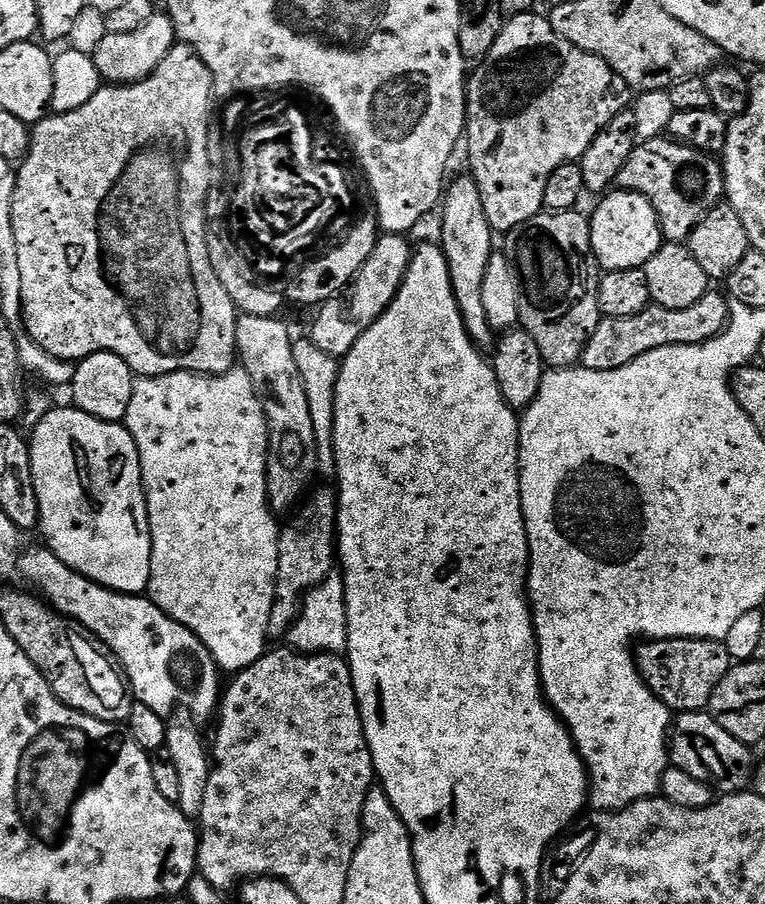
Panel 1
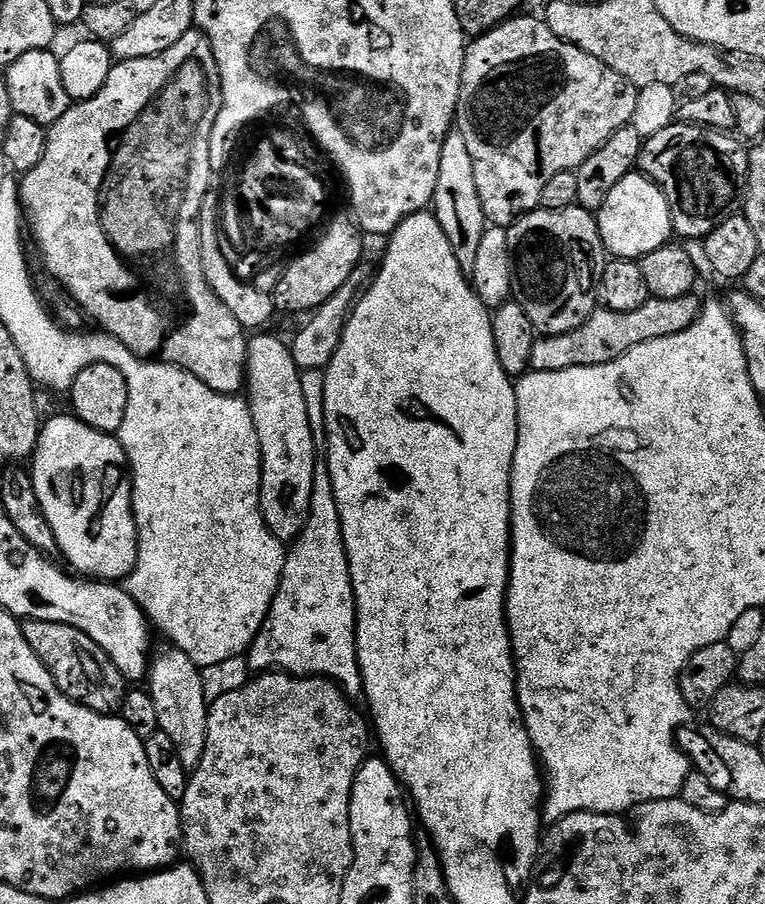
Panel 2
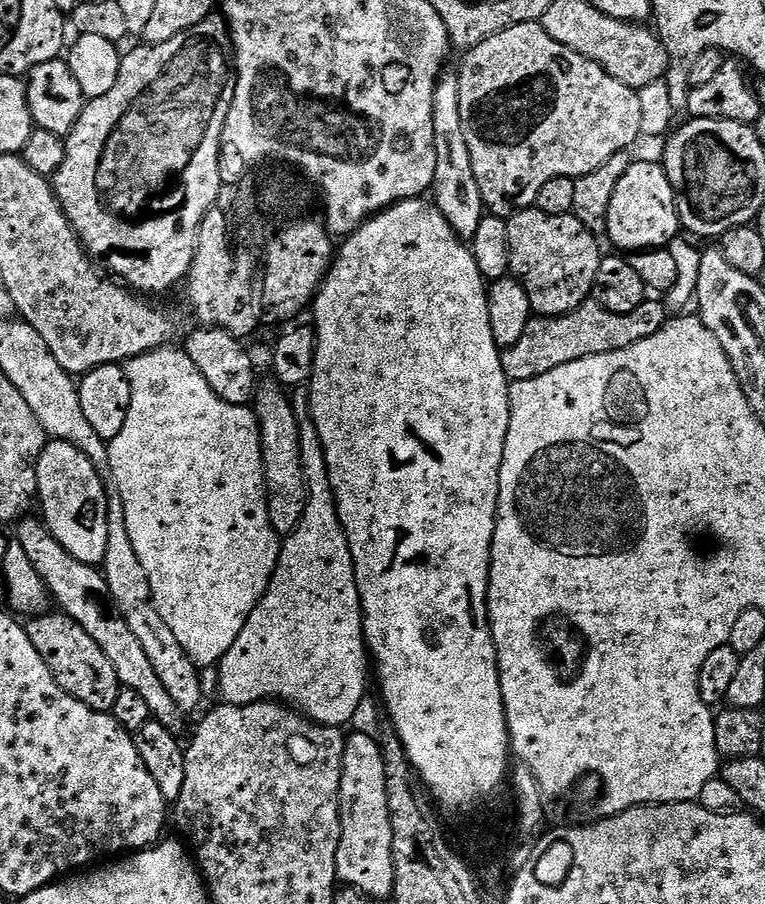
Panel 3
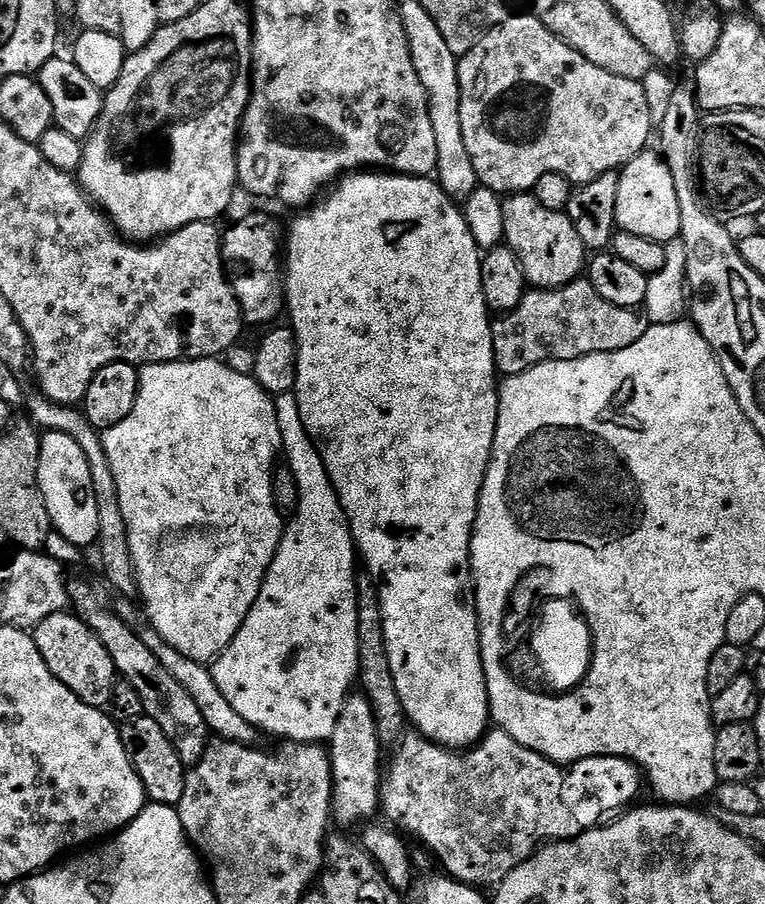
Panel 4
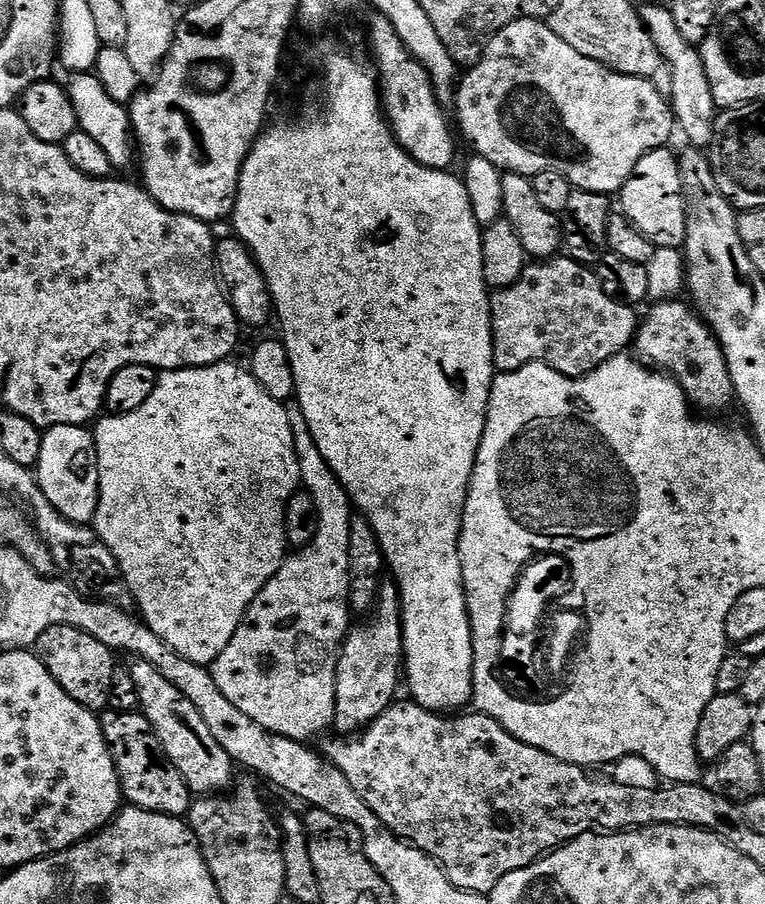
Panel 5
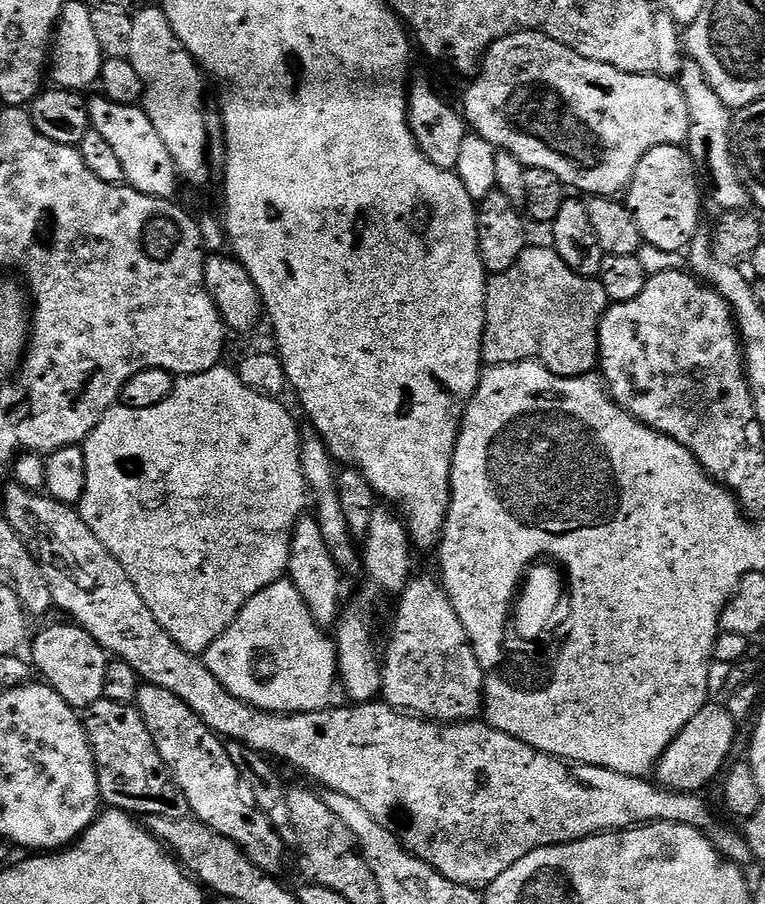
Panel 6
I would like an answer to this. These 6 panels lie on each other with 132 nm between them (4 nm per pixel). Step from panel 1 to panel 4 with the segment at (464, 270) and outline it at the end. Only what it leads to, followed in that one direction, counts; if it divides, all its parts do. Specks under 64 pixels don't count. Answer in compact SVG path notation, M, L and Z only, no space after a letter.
M418 2L399 5L398 15L404 22L404 32L408 36L408 49L412 55L411 71L419 87L428 94L428 117L430 126L434 126L434 142L438 142L438 162L434 173L440 189L451 200L463 202L474 194L478 187L476 171L466 154L466 142L462 142L462 124L460 122L460 65L458 57L446 46L442 30L426 14Z

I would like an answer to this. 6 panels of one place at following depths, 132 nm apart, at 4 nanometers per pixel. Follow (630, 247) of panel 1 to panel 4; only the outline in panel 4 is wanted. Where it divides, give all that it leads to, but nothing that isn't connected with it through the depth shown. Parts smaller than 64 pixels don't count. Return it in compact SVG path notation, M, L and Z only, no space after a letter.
M656 150L639 152L619 169L620 181L616 194L616 223L619 231L636 234L646 240L667 245L681 235L680 203L674 180L663 156Z

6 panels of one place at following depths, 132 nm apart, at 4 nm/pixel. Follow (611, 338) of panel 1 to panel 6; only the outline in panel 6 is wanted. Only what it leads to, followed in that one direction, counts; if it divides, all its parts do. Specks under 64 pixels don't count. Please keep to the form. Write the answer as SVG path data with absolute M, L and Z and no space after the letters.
M529 246L524 249L524 253L520 255L518 262L514 262L514 266L510 266L510 270L497 272L489 279L488 289L486 290L486 322L484 323L484 364L488 366L493 364L517 364L523 360L533 359L549 368L555 376L587 376L595 373L600 362L600 343L598 342L600 323L606 314L609 303L606 290L600 285L599 279L583 276L574 270L570 270L570 266L566 266L566 262L562 262L562 258L556 253L556 249L551 246L545 246L545 248Z

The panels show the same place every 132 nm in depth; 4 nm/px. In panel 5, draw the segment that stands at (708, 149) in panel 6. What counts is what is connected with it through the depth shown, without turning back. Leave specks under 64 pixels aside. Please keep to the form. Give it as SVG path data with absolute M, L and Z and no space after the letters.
M648 4L639 9L640 21L646 26L650 38L654 38L654 46L660 51L663 63L670 66L673 71L673 94L670 97L670 107L675 120L684 131L687 143L693 148L707 149L712 143L712 121L718 115L714 102L714 94L710 90L710 78L706 78L706 66L700 57L697 45L686 42L678 26L674 23L674 14L671 7L660 4Z

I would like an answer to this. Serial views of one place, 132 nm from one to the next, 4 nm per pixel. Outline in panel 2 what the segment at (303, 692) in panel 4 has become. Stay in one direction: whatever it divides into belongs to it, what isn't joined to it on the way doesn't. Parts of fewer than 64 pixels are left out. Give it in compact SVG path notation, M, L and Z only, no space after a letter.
M321 370L301 371L302 394L306 398L306 414L310 414L310 430L314 434L317 459L314 466L314 494L310 498L308 521L303 532L296 537L294 543L287 549L284 569L272 609L268 612L262 630L248 647L246 661L253 673L289 672L292 676L327 676L329 680L340 685L350 698L356 698L364 691L362 674L358 666L358 650L356 649L356 595L352 589L352 579L348 569L348 555L342 534L342 522L338 514L338 502L334 498L334 486L330 478L328 465L328 435L326 434L326 382Z

